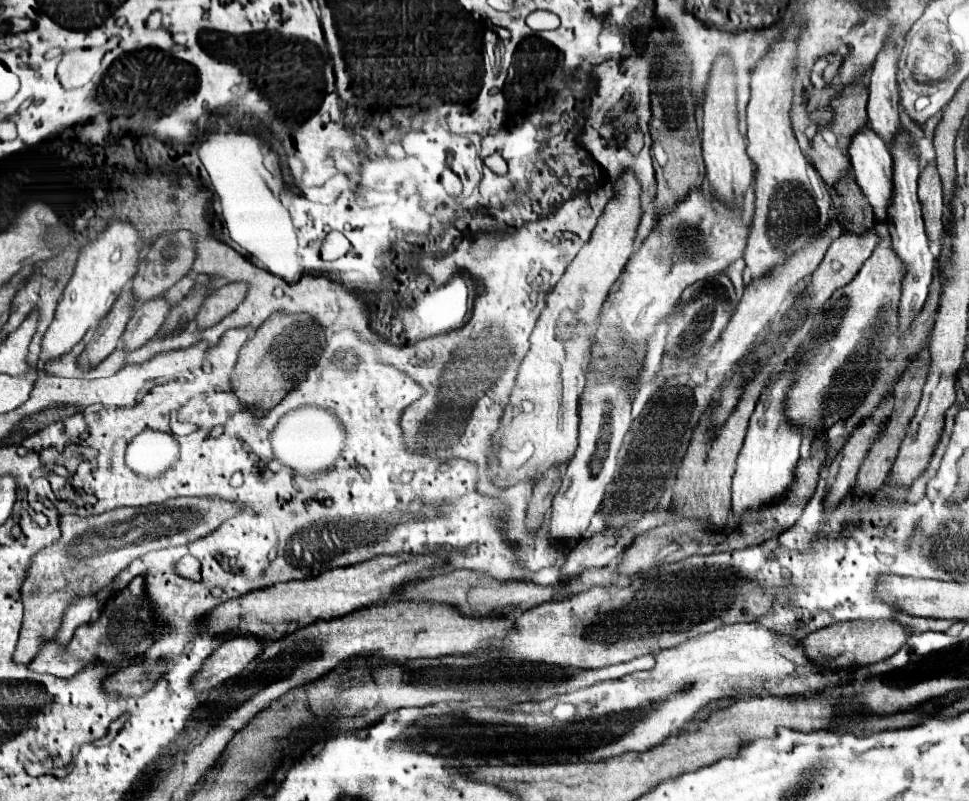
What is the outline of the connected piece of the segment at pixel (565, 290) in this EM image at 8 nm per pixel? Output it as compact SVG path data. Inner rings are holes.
M630 169L618 177L612 191L614 195L606 203L592 237L578 251L556 287L546 295L546 307L530 335L530 351L520 363L502 427L492 435L494 451L500 455L500 465L494 467L494 481L500 487L514 485L524 477L536 477L552 465L564 465L572 459L572 451L576 449L580 375L586 371L588 347L592 345L592 323L634 251L636 229L642 219L642 187Z

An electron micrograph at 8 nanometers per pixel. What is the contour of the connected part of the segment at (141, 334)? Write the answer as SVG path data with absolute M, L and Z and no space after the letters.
M162 295L136 305L134 315L130 317L120 341L128 349L136 349L136 347L144 345L148 339L152 339L158 333L168 311L170 311L170 303Z

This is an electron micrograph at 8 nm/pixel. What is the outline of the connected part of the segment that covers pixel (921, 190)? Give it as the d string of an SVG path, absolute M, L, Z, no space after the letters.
M930 161L918 179L918 199L922 205L922 217L926 233L932 241L938 241L942 235L942 181L936 171L936 163Z

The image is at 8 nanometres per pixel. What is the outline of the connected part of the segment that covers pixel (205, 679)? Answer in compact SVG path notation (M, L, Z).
M240 635L226 639L202 665L200 673L196 673L196 679L192 681L194 689L198 691L210 691L224 683L226 679L236 677L246 669L250 661L256 659L256 655L264 649L262 639L254 635Z

